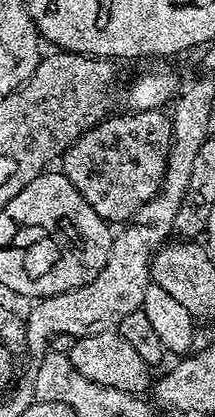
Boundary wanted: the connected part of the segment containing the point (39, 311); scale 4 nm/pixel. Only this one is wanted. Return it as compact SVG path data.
M154 209L152 211L148 211L148 213L136 213L133 217L133 220L130 224L123 226L123 229L120 233L119 231L113 236L113 241L110 249L110 255L107 256L106 265L103 267L102 271L99 272L94 280L90 283L83 285L80 288L74 288L70 291L60 292L58 295L48 296L37 300L33 305L35 305L28 313L25 314L24 322L24 348L22 351L22 356L20 359L20 364L18 367L18 371L21 373L28 373L28 379L38 379L39 368L42 367L42 359L45 357L46 353L49 352L50 348L50 339L54 337L54 335L58 335L60 333L68 333L68 335L72 335L74 337L85 337L86 335L94 335L94 334L102 334L113 332L116 328L119 328L119 325L122 319L126 318L130 315L131 311L139 309L144 304L145 299L145 291L148 289L148 286L151 285L151 270L152 270L152 257L157 249L160 248L163 244L167 242L167 239L173 234L174 231L174 218L173 217L164 217L164 213L156 213Z

